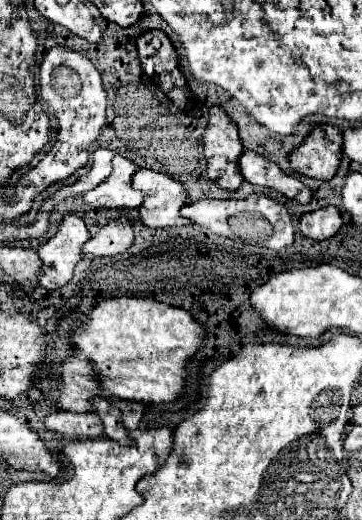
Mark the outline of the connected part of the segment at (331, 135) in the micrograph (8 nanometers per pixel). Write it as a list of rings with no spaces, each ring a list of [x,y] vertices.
[[[315,125],[287,159],[301,175],[331,179],[341,163],[341,129],[333,125]]]

